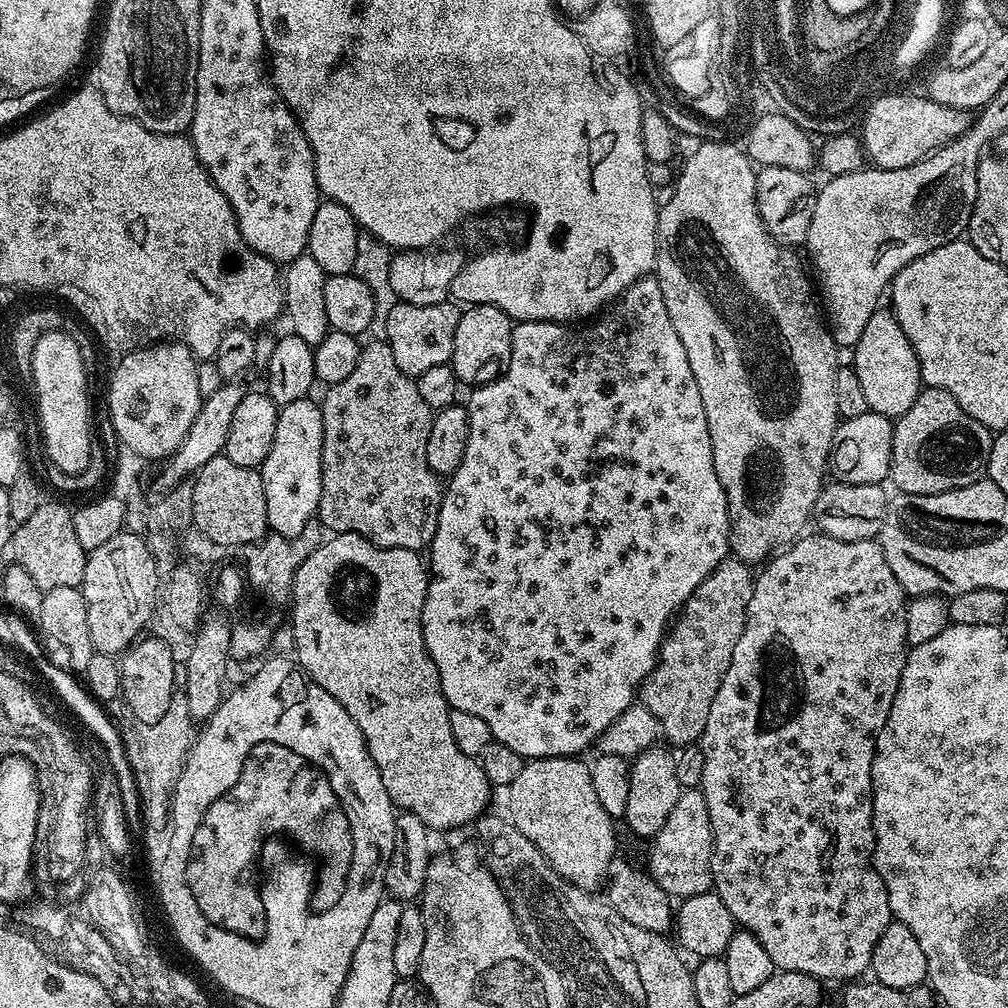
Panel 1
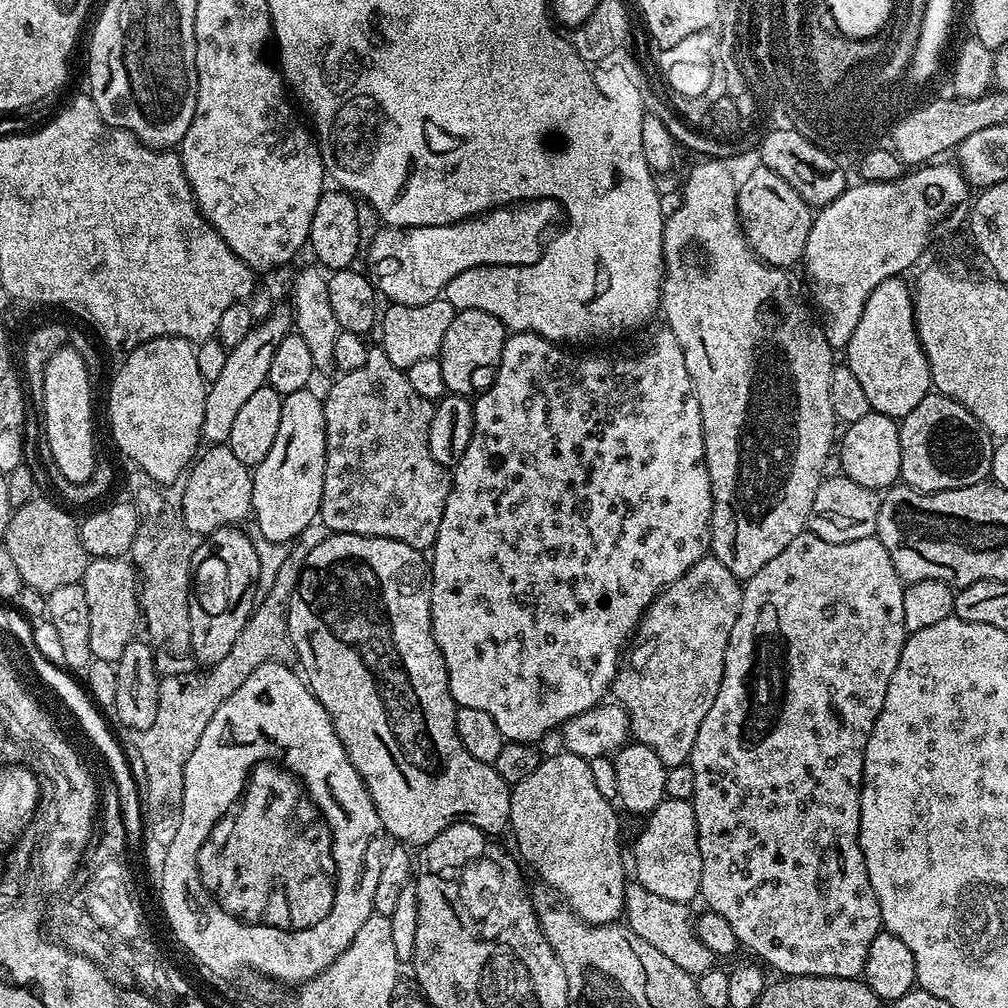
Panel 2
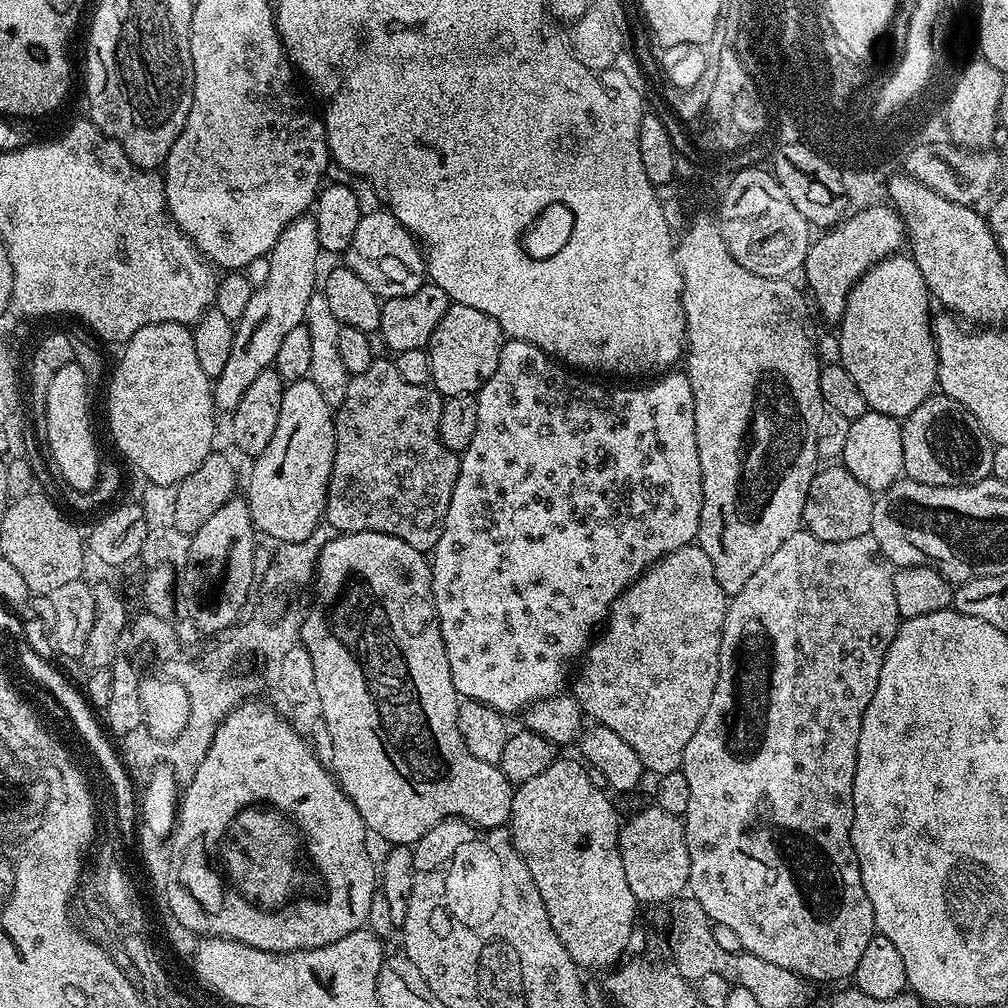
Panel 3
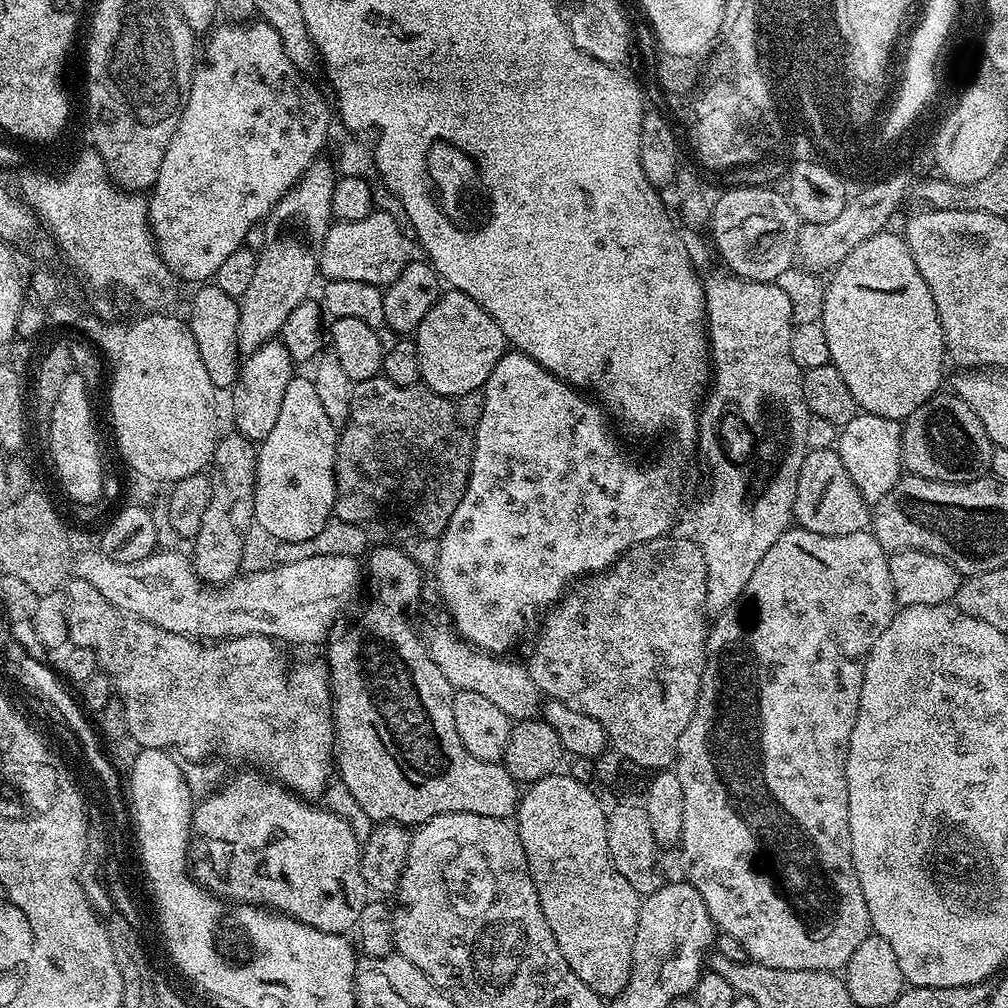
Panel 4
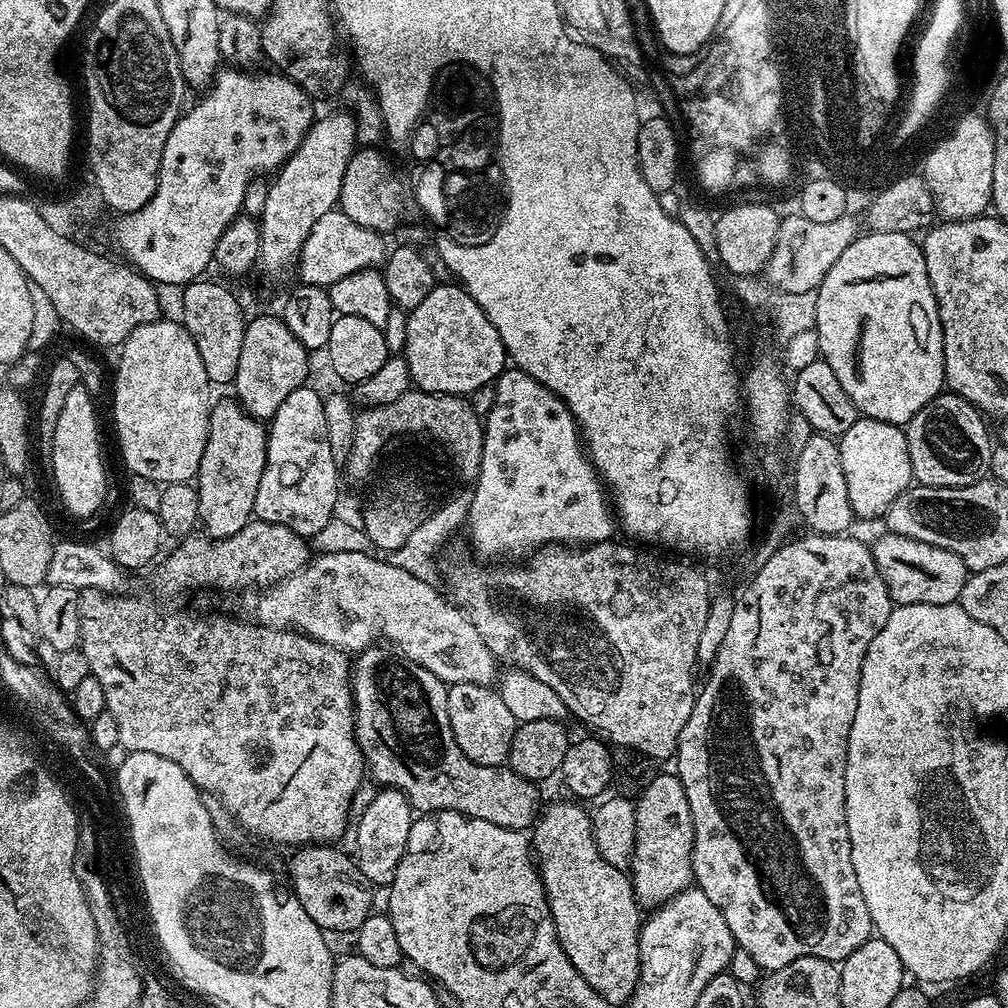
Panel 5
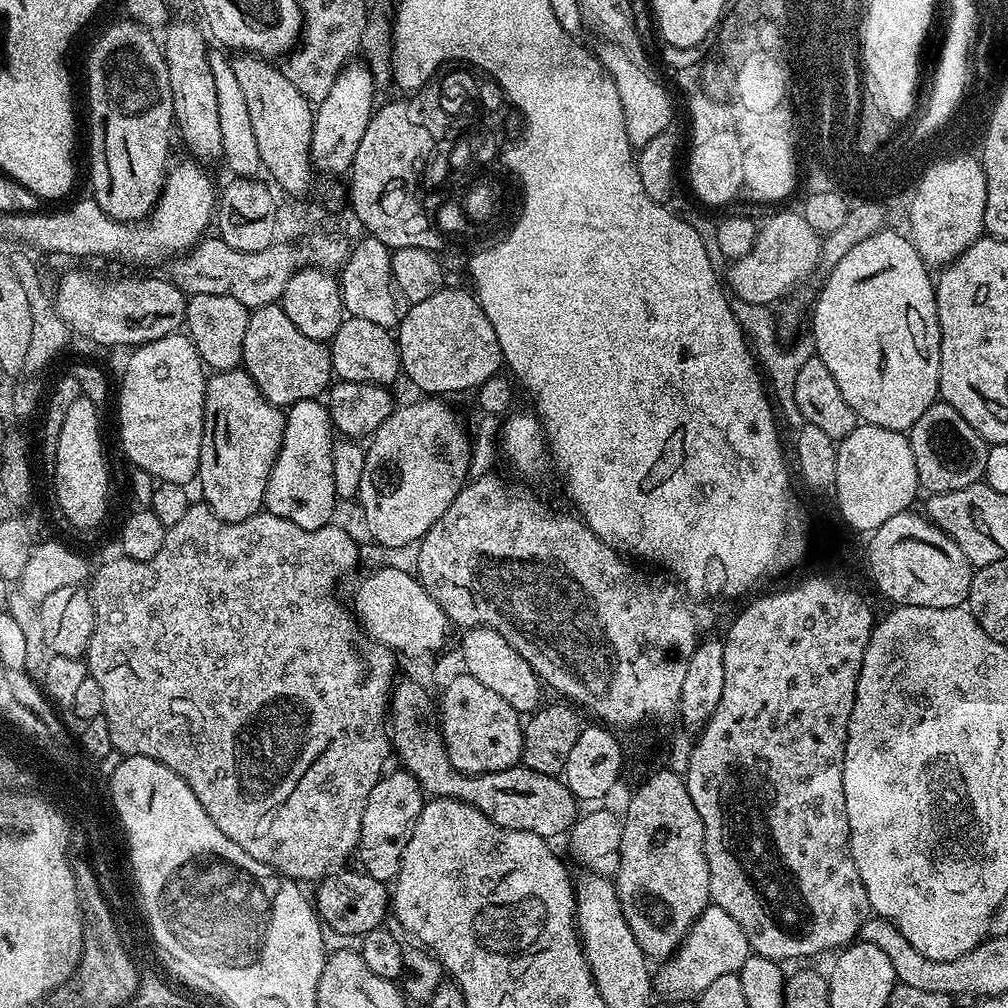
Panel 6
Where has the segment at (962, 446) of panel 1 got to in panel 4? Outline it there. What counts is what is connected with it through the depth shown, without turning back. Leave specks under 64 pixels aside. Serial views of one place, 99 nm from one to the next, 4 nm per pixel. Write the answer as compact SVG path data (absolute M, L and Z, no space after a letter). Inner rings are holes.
M954 394L931 396L914 414L903 421L904 463L911 475L927 480L965 484L983 480L990 473L992 439L986 434L986 426L978 422L978 414Z

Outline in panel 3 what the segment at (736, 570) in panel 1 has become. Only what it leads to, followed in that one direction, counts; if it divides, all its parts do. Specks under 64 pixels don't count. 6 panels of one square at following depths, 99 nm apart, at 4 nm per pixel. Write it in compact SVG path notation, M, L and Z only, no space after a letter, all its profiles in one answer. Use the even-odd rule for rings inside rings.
M696 542L682 546L676 552L666 554L661 560L656 560L652 563L615 600L602 631L589 643L587 652L584 653L579 661L578 671L570 684L570 692L571 695L575 696L577 702L580 703L580 709L585 712L587 717L592 719L593 716L596 719L593 721L597 725L614 730L614 734L618 734L618 738L622 738L622 742L627 742L629 746L634 746L634 750L638 750L638 758L642 758L645 769L649 773L656 772L655 775L657 777L681 771L684 755L686 754L686 745L690 743L690 738L694 738L694 730L698 730L698 726L702 726L702 718L706 718L706 710L710 710L710 702L714 698L714 686L718 682L722 630L726 622L729 599L729 593L724 592L718 582L718 574L714 574L714 565L711 564L710 558L706 558L706 550L702 550L699 543Z

